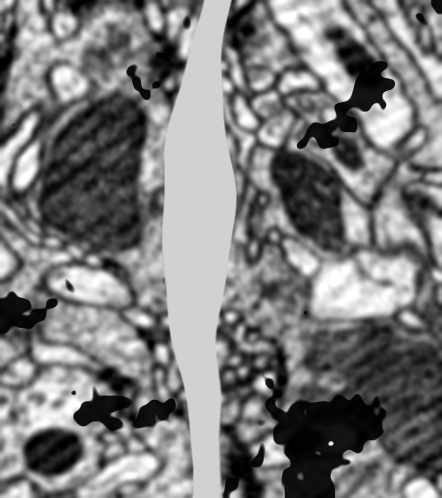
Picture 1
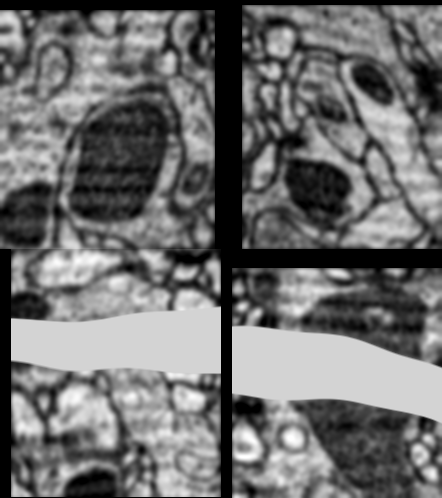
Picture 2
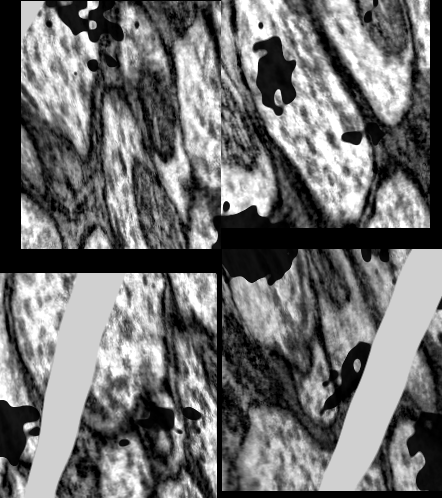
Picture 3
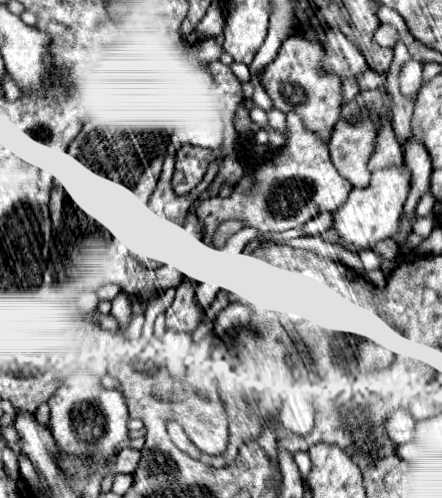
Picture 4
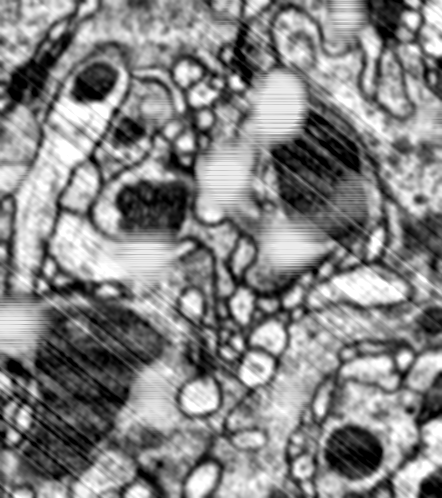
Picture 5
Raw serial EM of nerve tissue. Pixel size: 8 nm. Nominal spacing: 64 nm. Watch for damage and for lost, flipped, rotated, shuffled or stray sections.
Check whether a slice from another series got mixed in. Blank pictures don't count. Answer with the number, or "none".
3

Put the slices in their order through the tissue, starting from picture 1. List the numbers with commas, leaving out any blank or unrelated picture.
1, 5, 2, 4

